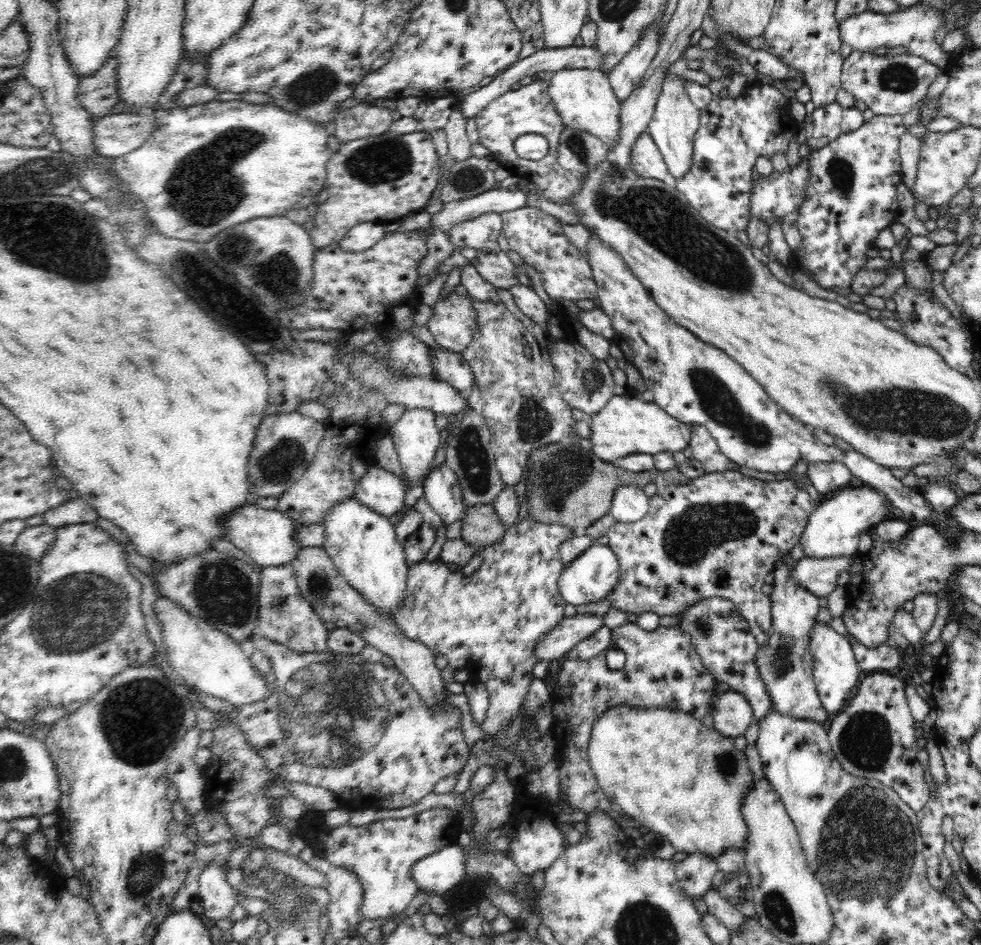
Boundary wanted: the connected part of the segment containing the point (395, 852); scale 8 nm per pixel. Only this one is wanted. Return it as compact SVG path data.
M433 807L408 818L383 818L359 827L355 827L349 822L330 827L324 821L324 812L317 813L318 818L316 820L306 818L304 820L304 832L296 830L292 833L292 838L302 838L313 848L316 856L328 862L330 866L339 866L351 872L354 878L357 878L363 892L357 910L360 921L387 919L390 916L394 917L404 913L412 897L418 893L415 884L407 877L410 866L426 857L427 854L432 854L445 846L456 844L457 835L463 830L457 811L448 807Z

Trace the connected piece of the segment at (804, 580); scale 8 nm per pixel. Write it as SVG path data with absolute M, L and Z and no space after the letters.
M858 552L852 555L831 556L826 558L820 557L802 557L794 566L794 577L797 578L800 584L807 590L812 592L812 595L820 597L828 597L839 586L838 578L842 572L848 572L855 556Z

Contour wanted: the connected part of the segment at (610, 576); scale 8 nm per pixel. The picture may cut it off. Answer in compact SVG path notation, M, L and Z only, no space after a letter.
M593 542L588 545L578 556L571 558L565 565L562 565L558 575L558 593L564 599L565 604L588 604L598 600L606 599L608 592L618 582L618 559L608 548L608 545L601 545Z

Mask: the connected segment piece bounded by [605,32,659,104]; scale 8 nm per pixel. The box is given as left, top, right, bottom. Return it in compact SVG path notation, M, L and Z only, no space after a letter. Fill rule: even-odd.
M648 32L642 38L643 40L640 40L628 55L616 66L608 69L605 74L611 84L616 101L620 104L624 103L628 96L640 86L651 62L657 55L659 42L656 32Z

